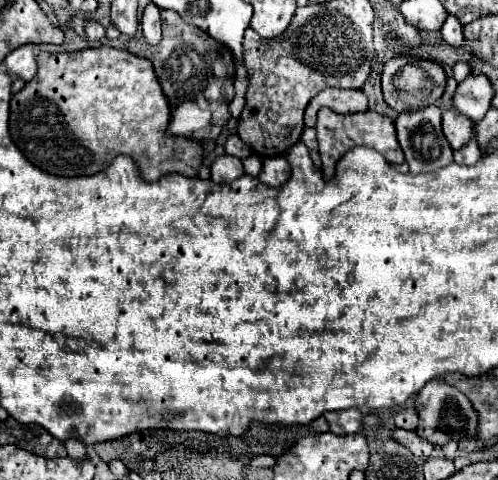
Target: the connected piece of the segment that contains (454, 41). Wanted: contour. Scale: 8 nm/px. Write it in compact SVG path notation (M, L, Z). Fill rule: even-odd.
M448 15L448 19L446 19L444 27L440 29L440 33L442 33L442 39L444 39L448 45L454 45L454 47L464 45L464 35L462 35L464 31L462 31L460 21L458 21L454 15Z

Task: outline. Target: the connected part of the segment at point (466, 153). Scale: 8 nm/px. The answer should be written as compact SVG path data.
M473 131L470 143L464 145L462 149L454 151L454 161L460 165L474 165L480 159L480 155L482 155L482 151L480 151L480 145L476 141L476 133Z

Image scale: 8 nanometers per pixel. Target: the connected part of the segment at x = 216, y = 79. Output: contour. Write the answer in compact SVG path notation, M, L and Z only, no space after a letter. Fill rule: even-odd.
M162 11L162 41L158 45L148 45L144 39L130 39L126 51L152 63L160 87L172 107L182 103L182 99L200 99L200 107L212 111L214 123L218 121L226 125L230 119L228 105L234 99L232 83L236 67L232 51L226 45L220 45L202 29L186 23L176 11Z

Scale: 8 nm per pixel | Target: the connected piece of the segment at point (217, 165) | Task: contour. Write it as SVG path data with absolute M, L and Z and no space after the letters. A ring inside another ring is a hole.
M222 155L218 157L212 167L212 181L214 183L230 183L234 179L238 179L240 175L244 175L244 169L242 169L242 161L238 157L232 157L232 155Z

